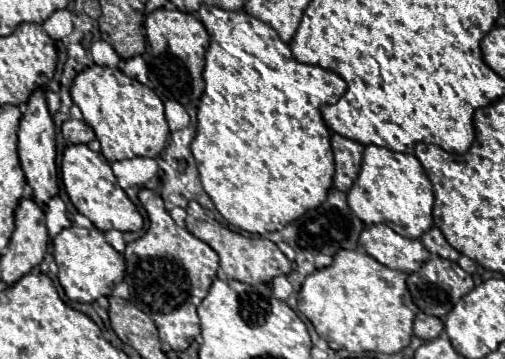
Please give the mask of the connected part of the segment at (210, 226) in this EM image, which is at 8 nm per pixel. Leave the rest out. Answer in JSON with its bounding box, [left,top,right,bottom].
[186,201,291,285]

